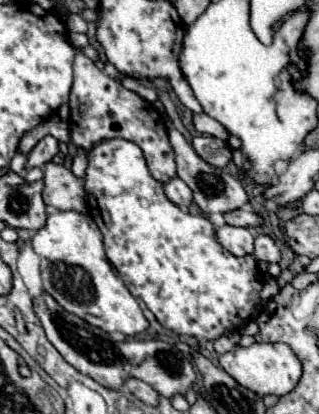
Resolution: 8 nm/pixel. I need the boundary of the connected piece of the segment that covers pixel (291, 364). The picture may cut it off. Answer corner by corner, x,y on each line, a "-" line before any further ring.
255,342
253,346
247,346
247,348
237,346
235,350
221,354
219,364
241,386
253,390
259,396
265,396
265,394
285,396
285,394
289,394
297,386
301,372
303,372
299,358
295,356
295,352
287,344
267,344
267,342

